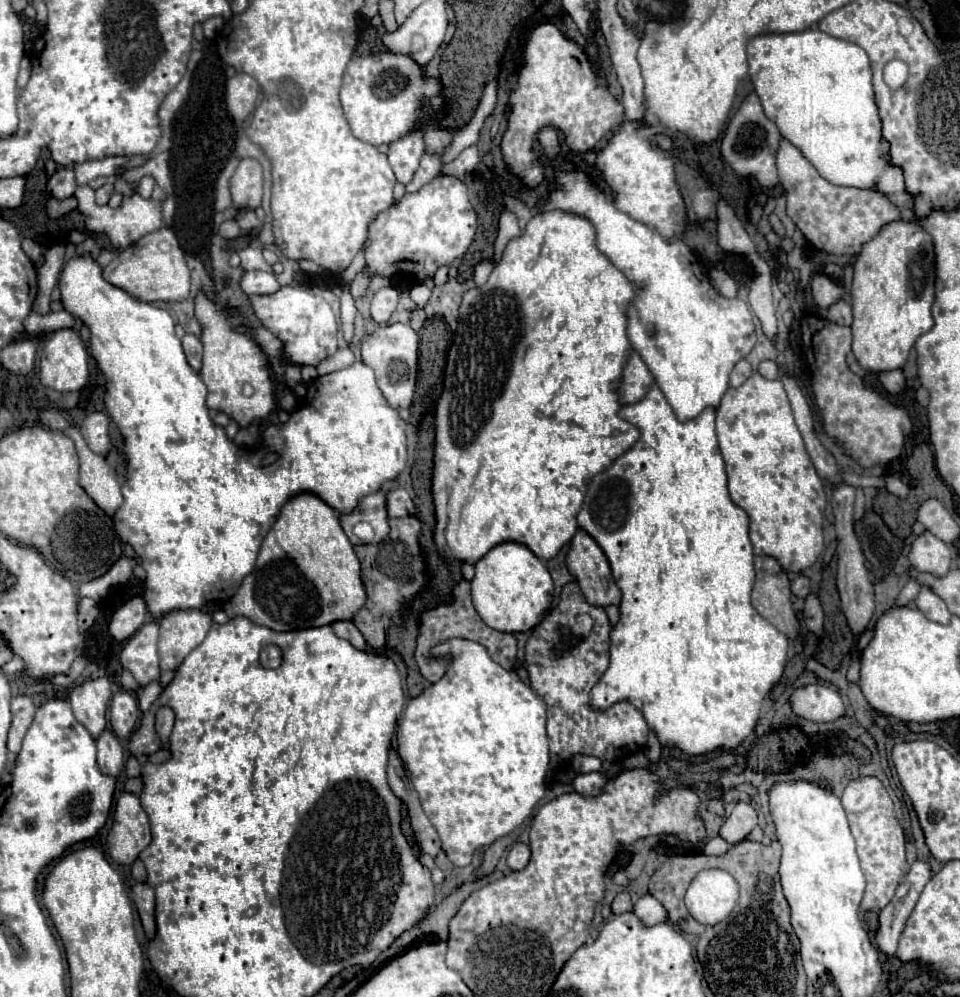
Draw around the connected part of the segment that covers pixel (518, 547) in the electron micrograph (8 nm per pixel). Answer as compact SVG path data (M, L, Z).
M501 542L475 562L471 594L475 610L489 628L511 634L527 632L545 616L553 596L553 580L543 566L543 560L537 558L525 544Z

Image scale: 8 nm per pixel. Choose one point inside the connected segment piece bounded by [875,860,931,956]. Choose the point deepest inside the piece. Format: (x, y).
(891, 919)

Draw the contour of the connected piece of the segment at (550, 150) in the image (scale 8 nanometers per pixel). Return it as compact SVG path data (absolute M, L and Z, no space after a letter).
M543 128L543 130L539 132L539 142L541 142L545 154L551 156L551 158L555 158L555 156L559 154L559 150L561 150L561 146L559 146L559 136L557 136L555 128Z

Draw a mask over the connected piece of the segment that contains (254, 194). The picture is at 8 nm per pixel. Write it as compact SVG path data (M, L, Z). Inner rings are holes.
M245 158L239 162L235 176L231 178L231 194L235 208L255 210L261 206L263 194L263 172L257 160Z

